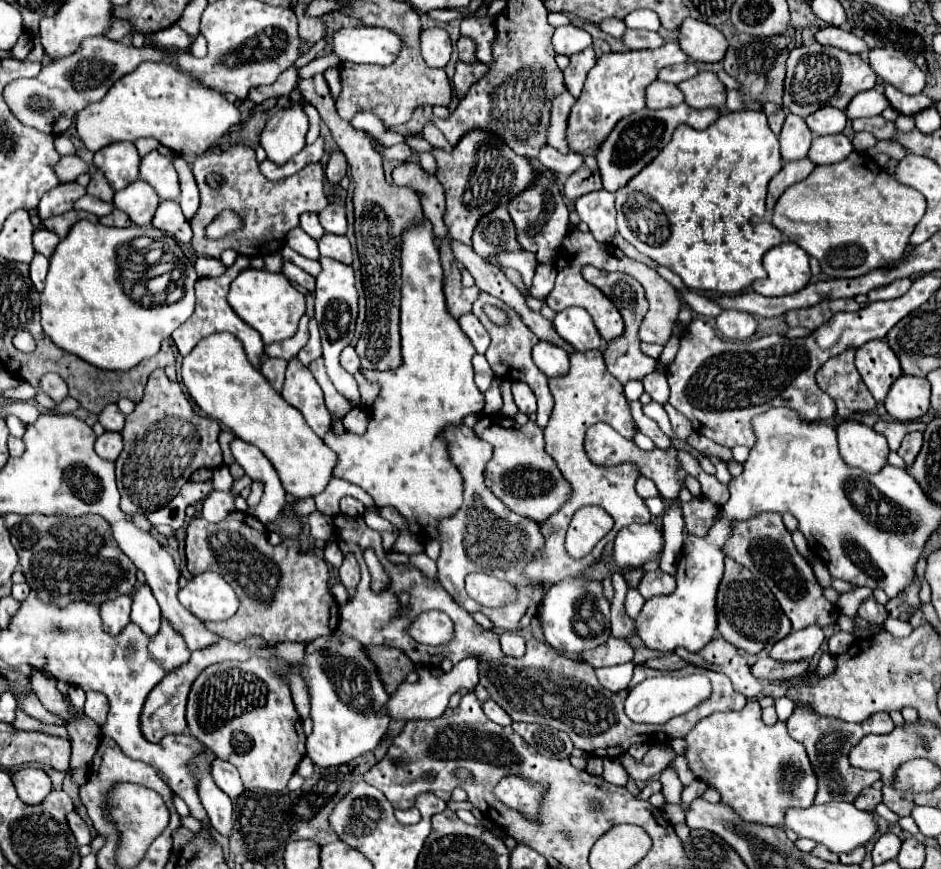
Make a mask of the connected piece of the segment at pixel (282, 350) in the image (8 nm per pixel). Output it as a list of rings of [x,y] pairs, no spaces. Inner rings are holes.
[[[304,314],[299,322],[299,330],[295,336],[291,336],[289,340],[285,342],[279,342],[279,344],[271,344],[271,346],[265,346],[265,354],[267,356],[279,356],[279,358],[285,358],[285,360],[291,360],[299,354],[299,350],[307,344],[309,340],[309,316]]]

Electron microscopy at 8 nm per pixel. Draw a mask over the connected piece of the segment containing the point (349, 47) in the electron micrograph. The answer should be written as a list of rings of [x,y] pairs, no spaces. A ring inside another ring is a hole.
[[[341,28],[331,34],[333,52],[341,62],[359,62],[359,64],[391,64],[399,50],[401,38],[385,28]]]

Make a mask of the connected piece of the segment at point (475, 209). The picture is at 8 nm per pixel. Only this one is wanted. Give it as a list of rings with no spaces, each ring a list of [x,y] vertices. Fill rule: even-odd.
[[[471,130],[467,132],[453,152],[433,150],[437,160],[437,180],[445,188],[447,196],[447,210],[445,210],[445,224],[449,228],[451,238],[471,244],[471,236],[479,220],[495,210],[501,204],[509,204],[517,194],[525,192],[537,182],[537,172],[529,158],[517,156],[501,138],[487,130]]]

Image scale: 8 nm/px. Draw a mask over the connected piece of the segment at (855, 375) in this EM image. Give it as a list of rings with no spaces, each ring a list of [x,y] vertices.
[[[855,348],[845,350],[835,358],[829,358],[817,370],[817,386],[827,392],[837,410],[835,418],[839,422],[849,420],[857,412],[875,412],[877,402],[871,396],[869,388],[861,382],[861,376],[853,364]]]

